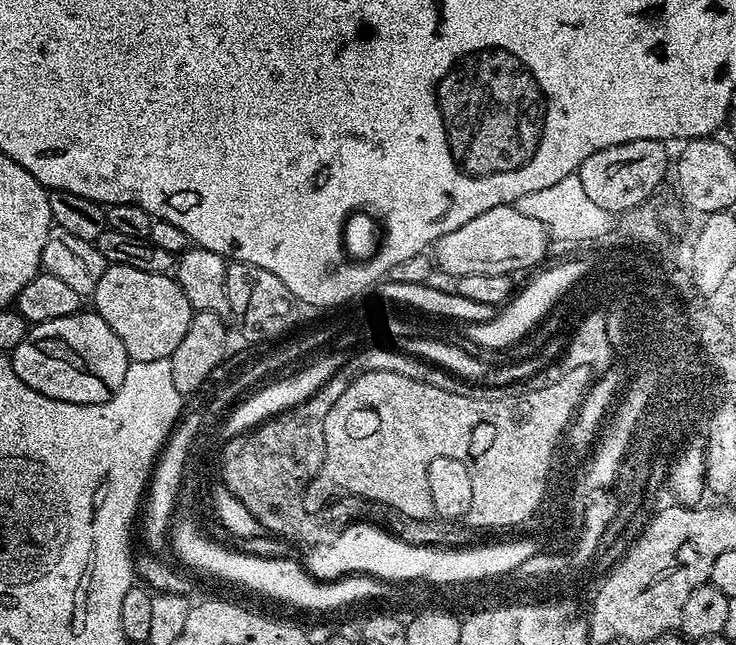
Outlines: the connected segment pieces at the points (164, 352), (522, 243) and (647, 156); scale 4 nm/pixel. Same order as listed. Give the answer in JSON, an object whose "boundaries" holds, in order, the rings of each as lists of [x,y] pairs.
{"boundaries":[[[[109,264],[98,278],[98,286],[90,297],[96,315],[118,334],[122,346],[126,346],[129,361],[167,361],[178,350],[178,342],[186,338],[194,309],[182,294],[171,275],[159,272],[150,274],[146,270],[134,270],[134,266]]],[[[503,204],[494,210],[486,210],[486,214],[478,214],[478,218],[470,218],[466,226],[458,226],[450,234],[446,234],[434,245],[434,264],[444,271],[445,277],[461,276],[462,274],[517,274],[523,268],[535,269],[540,259],[548,252],[550,233],[534,218],[522,214],[511,204]]],[[[639,140],[638,142],[622,142],[618,146],[606,146],[606,150],[598,150],[582,162],[579,170],[580,181],[590,197],[603,209],[619,214],[630,211],[632,207],[645,204],[657,195],[664,175],[670,172],[670,156],[663,143],[658,140]]]]}

